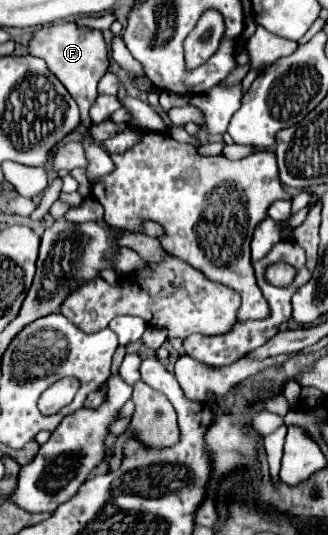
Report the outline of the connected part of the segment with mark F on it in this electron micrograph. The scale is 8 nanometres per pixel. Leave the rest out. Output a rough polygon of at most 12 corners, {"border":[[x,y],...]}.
{"border":[[44,26],[28,50],[64,82],[90,128],[108,70],[100,30]]}

